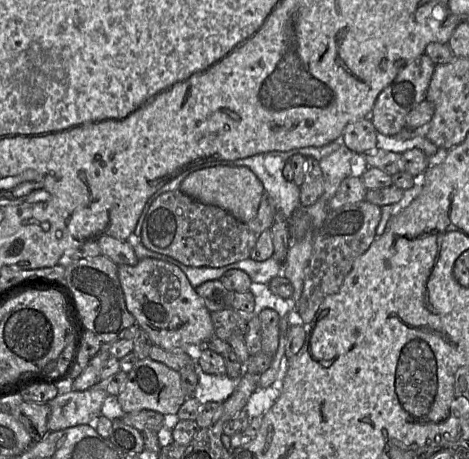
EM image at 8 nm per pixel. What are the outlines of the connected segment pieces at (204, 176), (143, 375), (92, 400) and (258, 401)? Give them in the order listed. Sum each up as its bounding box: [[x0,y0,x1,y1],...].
[[179,166,264,222],[117,357,187,416],[49,385,108,431],[242,357,288,419]]

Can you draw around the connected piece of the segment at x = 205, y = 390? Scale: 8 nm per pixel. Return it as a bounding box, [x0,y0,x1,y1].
[193,364,238,405]

